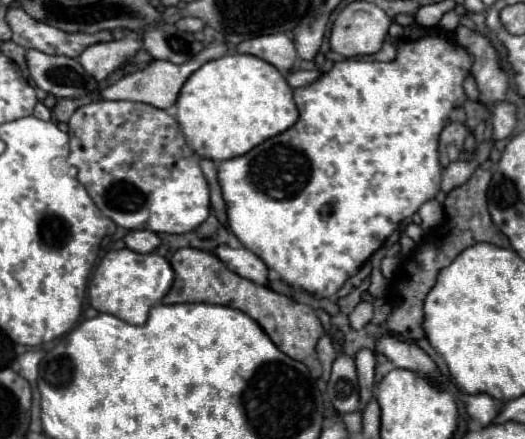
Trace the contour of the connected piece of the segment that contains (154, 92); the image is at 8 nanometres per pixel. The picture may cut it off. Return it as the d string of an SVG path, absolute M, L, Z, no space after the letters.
M214 41L214 43L206 45L198 55L194 55L190 61L180 63L180 65L170 63L170 61L150 61L144 69L138 69L136 73L126 75L124 79L120 79L118 83L114 83L112 87L104 89L104 91L102 91L102 99L126 99L126 101L146 103L146 105L152 105L152 107L156 107L156 109L170 109L170 107L176 103L176 99L178 99L178 95L180 95L180 89L184 87L186 79L188 79L198 67L202 67L202 63L206 63L206 61L210 61L210 59L222 57L222 55L226 55L226 51L228 51L226 43Z

